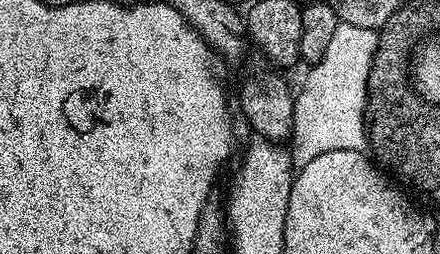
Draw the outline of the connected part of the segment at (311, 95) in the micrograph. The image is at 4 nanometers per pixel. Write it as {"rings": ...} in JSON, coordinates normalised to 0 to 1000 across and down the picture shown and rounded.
{"rings":[[[773,87],[739,220],[686,295],[698,323],[684,394],[670,394],[668,472],[657,547],[655,606],[664,657],[716,622],[720,598],[770,594],[770,575],[816,575],[820,528],[820,417],[825,417],[825,319],[843,303],[843,256],[861,138],[839,110],[802,110],[802,94]]]}

